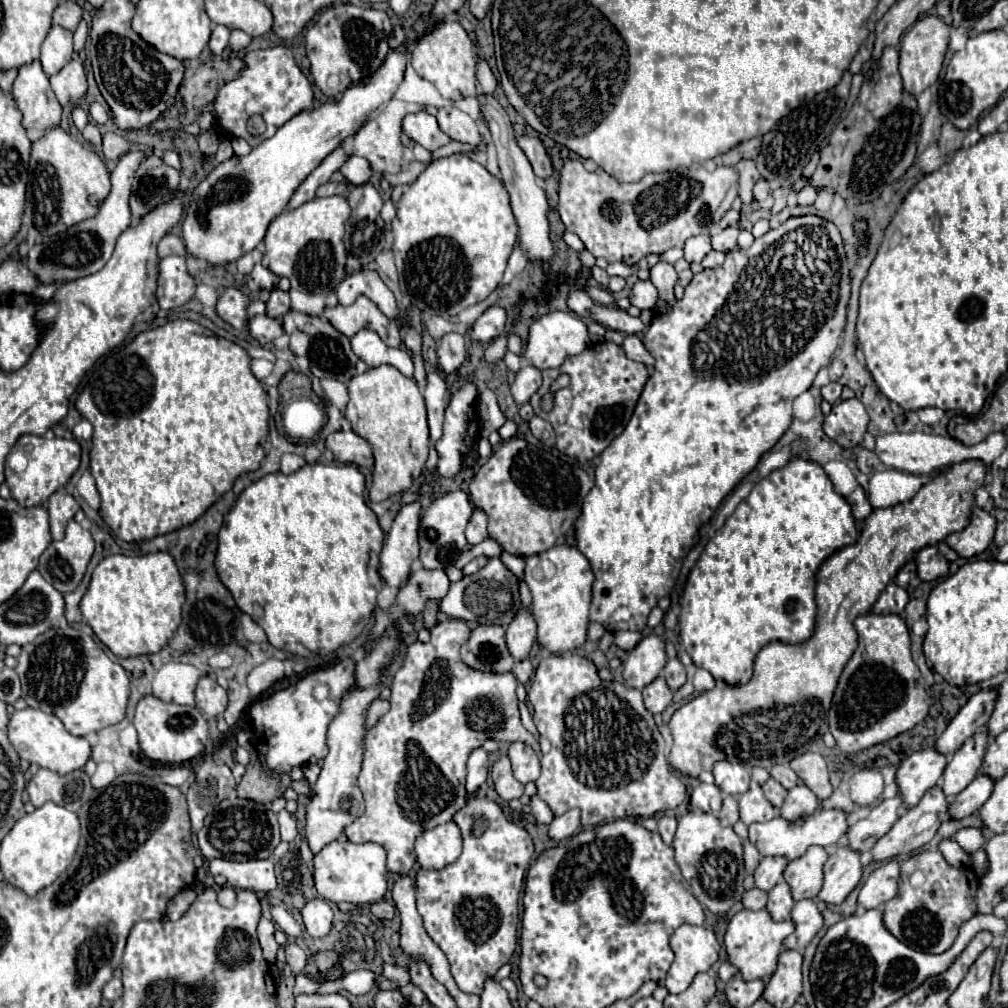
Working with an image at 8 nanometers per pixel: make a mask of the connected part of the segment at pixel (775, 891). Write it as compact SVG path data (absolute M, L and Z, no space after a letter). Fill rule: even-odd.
M786 882L776 884L770 892L768 892L768 912L772 914L774 920L786 920L790 918L794 906L794 898L792 898L792 890L788 888Z

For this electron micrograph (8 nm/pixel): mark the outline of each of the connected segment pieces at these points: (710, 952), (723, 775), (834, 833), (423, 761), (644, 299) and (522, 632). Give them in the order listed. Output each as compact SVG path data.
M682 924L670 938L674 962L666 976L670 994L684 992L698 972L708 972L720 958L720 942L706 926Z
M722 760L722 762L716 762L714 764L714 778L716 778L716 786L726 792L726 794L742 794L748 790L748 784L750 784L750 772L740 766L740 764L732 764L728 760Z
M818 808L812 816L788 822L784 818L774 818L768 822L756 822L750 824L750 842L758 848L758 852L762 856L786 856L788 860L800 858L804 856L804 852L808 850L808 846L818 844L818 846L836 846L838 840L848 832L848 820L846 820L846 812L840 812L836 808L826 810L826 808Z
M442 618L442 620L430 630L430 640L428 640L428 642L416 640L416 642L408 644L406 654L404 654L404 662L402 662L402 666L398 668L398 672L394 674L392 684L390 684L390 690L392 690L392 696L390 696L390 710L388 710L388 712L378 720L378 724L376 724L372 730L368 730L366 736L364 736L364 760L362 760L362 770L360 770L360 776L358 776L358 786L360 786L360 790L362 790L362 794L364 794L364 800L366 800L366 812L364 812L360 818L356 818L356 820L344 830L344 834L346 834L346 838L348 838L350 842L354 842L354 844L360 844L360 842L378 842L378 844L382 844L382 846L386 848L386 852L388 852L388 870L390 870L390 872L396 872L396 874L408 874L408 872L414 868L414 864L416 864L416 854L414 854L414 842L416 842L416 838L418 838L422 832L426 832L426 830L430 830L430 828L434 828L434 826L438 826L438 824L444 824L444 822L452 820L452 816L466 804L466 788L464 788L464 784L466 784L466 758L468 758L468 754L470 754L474 748L482 746L484 740L494 738L494 740L502 740L502 742L522 740L522 742L528 742L532 748L536 748L536 752L540 750L540 748L538 748L538 742L534 740L534 736L532 736L532 734L522 726L522 722L520 722L518 698L516 698L516 684L518 684L518 682L516 682L514 674L486 674L486 672L476 672L476 670L466 668L466 664L462 662L462 658L460 658L460 644L468 638L468 632L470 632L470 628L468 628L468 624L466 624L464 620Z
M638 280L632 286L632 294L630 294L630 304L640 308L640 310L652 310L656 306L658 300L658 292L654 288L654 284L650 280Z
M520 608L520 612L516 612L516 616L512 618L512 624L506 626L506 644L508 644L508 650L510 650L510 654L516 660L528 658L528 652L530 652L534 640L536 640L536 620L534 620L534 616L532 616L532 612L528 608Z

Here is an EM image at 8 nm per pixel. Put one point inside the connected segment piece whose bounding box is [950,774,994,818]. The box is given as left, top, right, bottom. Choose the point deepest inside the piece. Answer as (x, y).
(978, 791)

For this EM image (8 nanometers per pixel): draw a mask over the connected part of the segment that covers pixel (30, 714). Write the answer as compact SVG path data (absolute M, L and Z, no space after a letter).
M34 708L16 710L12 714L10 724L8 724L8 738L14 744L20 758L24 758L28 762L36 762L38 766L48 768L58 774L68 774L72 770L84 768L84 764L88 762L90 752L92 752L86 738L72 736L70 732L64 730L62 722L54 714L46 714L42 710L34 710Z

